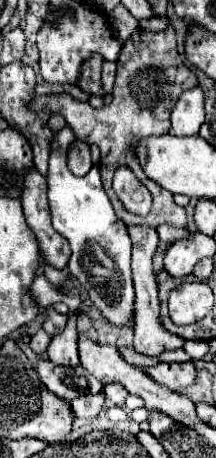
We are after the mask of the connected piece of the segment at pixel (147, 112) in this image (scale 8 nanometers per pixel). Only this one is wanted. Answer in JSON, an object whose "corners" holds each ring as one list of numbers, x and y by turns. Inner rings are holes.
{"corners":[[169,26,161,34,137,30,125,42,125,46,119,54,119,60,117,60,117,80,115,80,115,86,113,86,113,102,109,106,103,106,103,108,95,110,95,108,89,106,89,102,77,102,65,92,63,94,49,94,49,96,35,96,35,102,31,106,35,110,41,110,43,106,47,106,51,110,51,114,65,116,67,124,71,126,71,130,75,132,75,136,81,142,97,144,101,148,99,170,101,170,103,188,105,188,109,200,113,202,113,208,115,208,117,216,127,226,143,224,143,226,157,228,159,224,169,224,173,228,187,228,185,208,181,208,173,202,171,192,167,192,165,188,161,188,159,184,155,184,153,180,149,180,145,176,145,172,143,172,143,168,137,160,137,154,133,152,133,144,141,142,147,136,167,134,171,130,169,114,171,114,179,94,183,92,183,88,193,88,193,86,197,86,197,76,183,64,179,52,177,52,175,30,173,30,173,26],[119,166,129,166,135,172,135,176,151,192,153,206,151,206,151,212,147,216,139,218,139,216,127,214,123,208,119,208,119,200,115,198,115,194,111,194,109,184,111,184,113,172]]}

